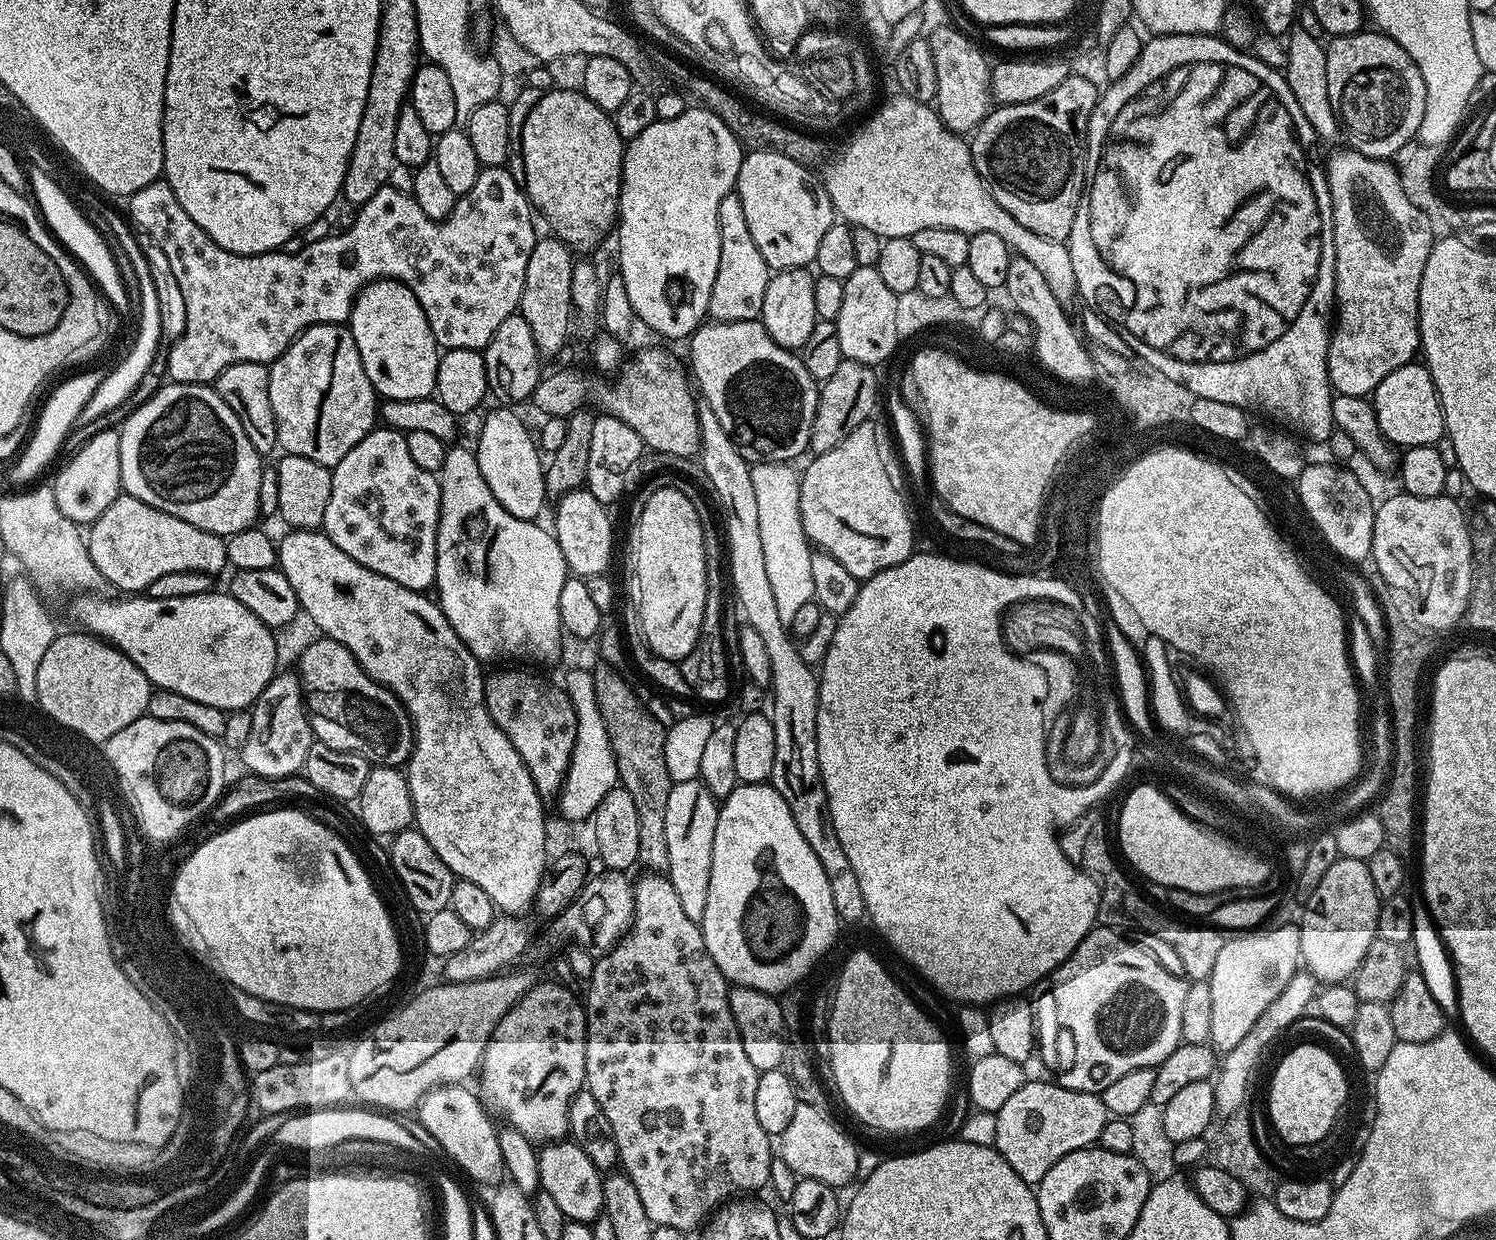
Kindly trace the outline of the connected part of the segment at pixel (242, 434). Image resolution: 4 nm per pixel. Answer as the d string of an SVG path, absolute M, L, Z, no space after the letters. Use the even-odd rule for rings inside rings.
M165 383L165 388L160 388L145 404L140 404L124 420L124 425L119 425L120 433L120 486L127 495L138 498L166 514L174 514L174 518L182 518L182 522L190 522L190 526L198 526L215 536L225 538L238 534L238 530L246 530L257 523L256 516L261 515L258 502L258 490L260 489L260 474L262 471L261 453L250 446L250 438L246 438L246 430L242 430L242 422L238 422L238 414L222 402L222 398L216 392L215 387L206 384L174 384Z

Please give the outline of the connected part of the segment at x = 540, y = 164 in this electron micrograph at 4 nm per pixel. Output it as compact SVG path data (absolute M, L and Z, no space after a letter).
M559 88L543 93L541 100L532 110L529 117L526 118L525 125L522 126L521 132L521 150L522 158L525 159L526 180L523 189L535 211L544 215L544 220L549 224L551 235L557 240L561 240L563 244L567 244L576 254L592 254L596 247L603 242L608 236L608 231L613 231L614 225L618 220L620 211L620 179L622 178L622 166L624 165L624 150L626 141L618 134L616 129L616 121L609 113L604 112L598 106L594 106L594 102L590 102L590 98L586 98L583 91L572 91L568 88Z

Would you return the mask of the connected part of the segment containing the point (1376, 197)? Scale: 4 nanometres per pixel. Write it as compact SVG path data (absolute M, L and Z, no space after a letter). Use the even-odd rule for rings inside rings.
M1344 146L1341 147L1341 152L1336 152L1328 160L1328 196L1332 199L1332 213L1330 213L1330 219L1333 226L1333 238L1334 238L1334 270L1336 271L1336 298L1334 301L1334 327L1330 332L1330 339L1328 341L1328 377L1332 383L1333 393L1340 393L1342 395L1354 395L1361 397L1371 397L1375 393L1376 387L1382 382L1382 378L1386 378L1386 374L1394 374L1394 370L1398 370L1402 366L1413 363L1417 359L1418 353L1421 351L1420 346L1420 311L1418 310L1418 290L1420 289L1420 283L1422 282L1422 270L1426 270L1426 258L1430 258L1430 250L1434 243L1434 229L1429 223L1429 219L1422 210L1412 205L1410 199L1407 198L1406 192L1403 189L1402 182L1400 181L1399 171L1395 167L1391 168L1391 163L1388 160L1375 160L1369 156L1363 156L1361 152L1353 152L1351 148Z

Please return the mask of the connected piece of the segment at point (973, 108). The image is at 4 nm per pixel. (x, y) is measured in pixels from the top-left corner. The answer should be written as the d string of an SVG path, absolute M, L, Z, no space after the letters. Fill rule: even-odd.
M949 26L935 30L927 37L930 50L934 54L934 70L938 70L938 90L934 108L939 113L941 122L954 133L968 134L983 122L990 111L992 98L992 68L988 60L976 49L976 44L972 40L967 40L956 26Z

